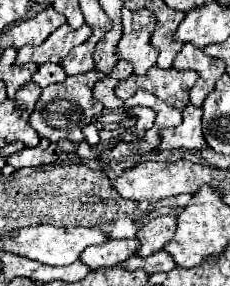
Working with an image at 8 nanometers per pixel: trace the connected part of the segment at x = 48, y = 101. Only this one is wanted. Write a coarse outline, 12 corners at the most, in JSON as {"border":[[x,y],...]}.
{"border":[[91,70],[43,88],[29,124],[47,140],[83,142],[103,106]]}

